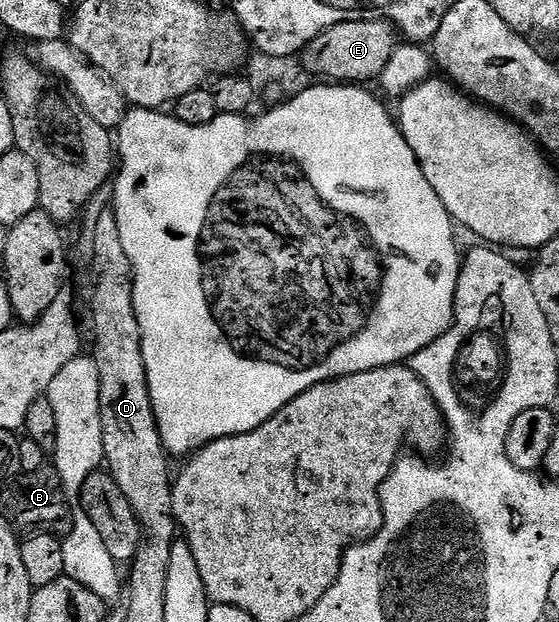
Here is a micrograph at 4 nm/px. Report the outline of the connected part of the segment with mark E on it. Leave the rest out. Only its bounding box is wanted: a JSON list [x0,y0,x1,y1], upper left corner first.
[298,19,397,85]

